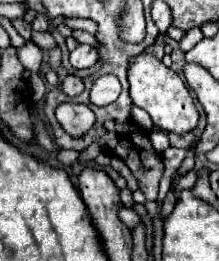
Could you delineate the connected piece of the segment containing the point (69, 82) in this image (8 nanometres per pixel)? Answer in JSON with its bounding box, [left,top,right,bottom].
[61,75,83,97]

